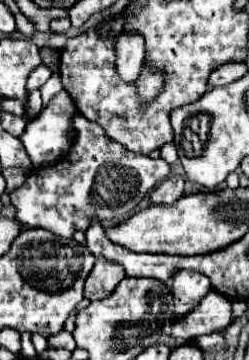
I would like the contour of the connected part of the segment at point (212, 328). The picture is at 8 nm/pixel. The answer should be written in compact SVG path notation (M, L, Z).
M211 290L193 310L191 314L187 312L181 320L177 318L171 322L171 338L181 338L181 340L193 340L201 334L211 334L211 332L221 332L225 330L233 320L231 314L231 302Z

